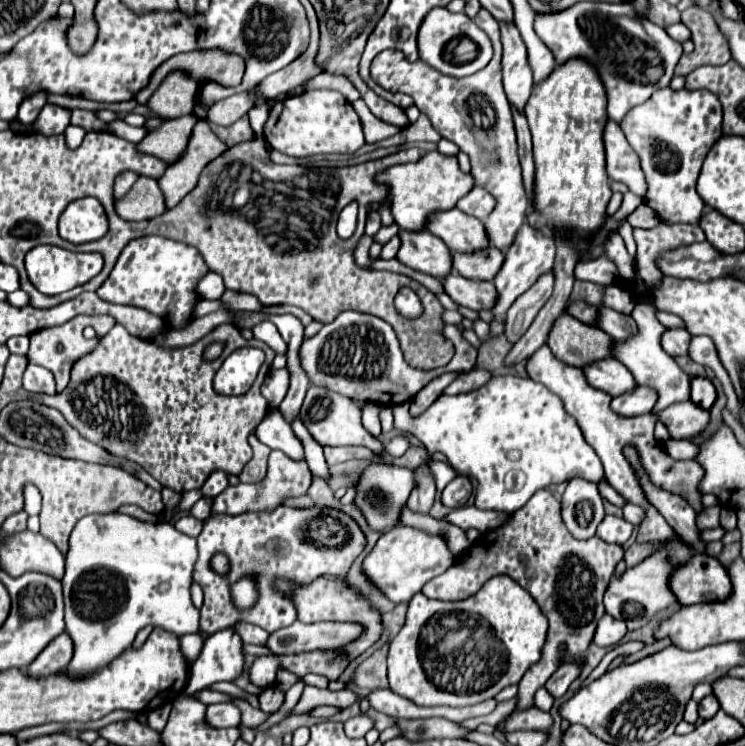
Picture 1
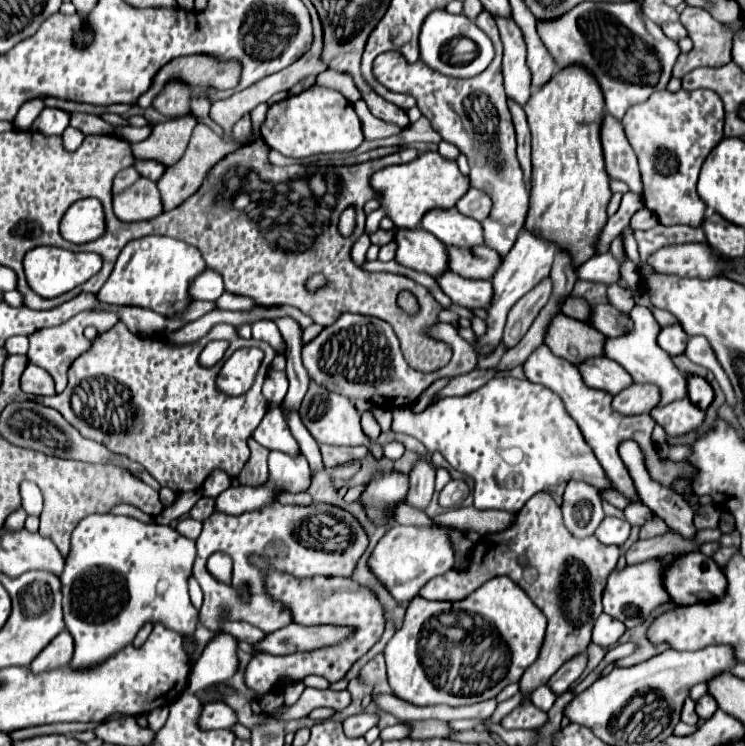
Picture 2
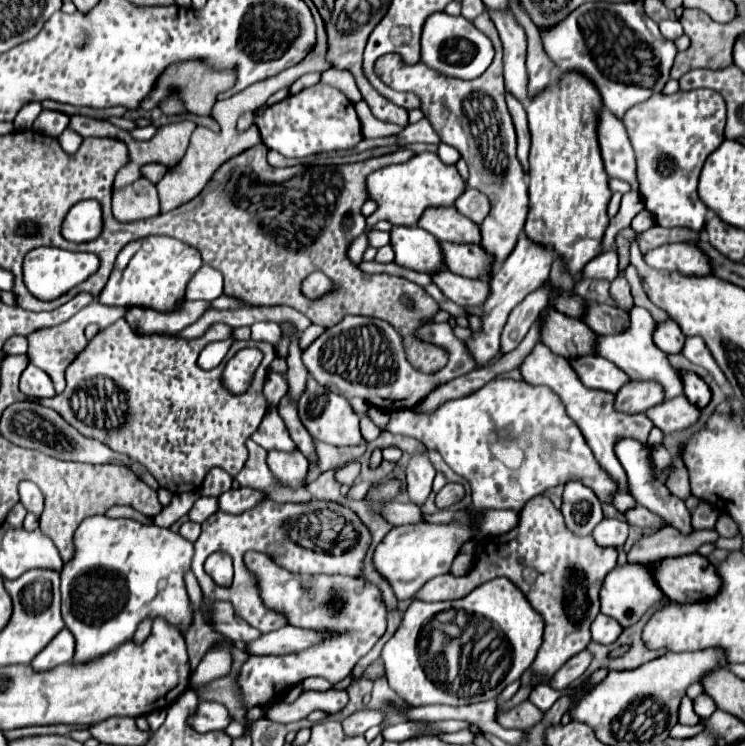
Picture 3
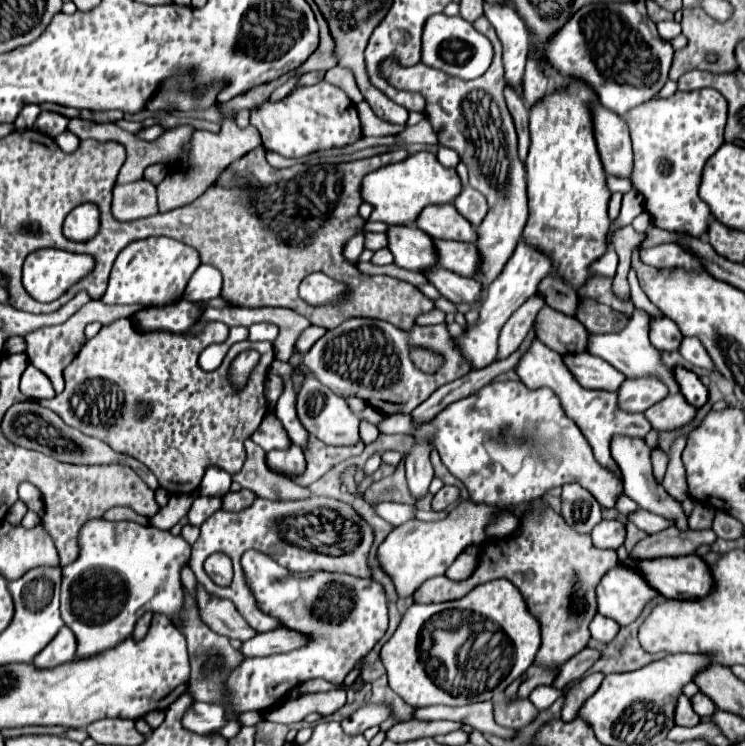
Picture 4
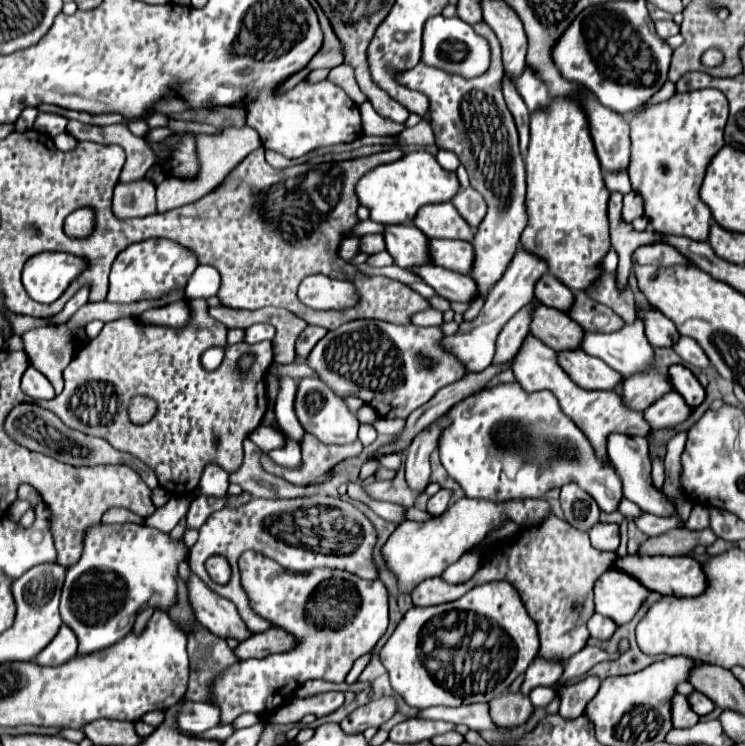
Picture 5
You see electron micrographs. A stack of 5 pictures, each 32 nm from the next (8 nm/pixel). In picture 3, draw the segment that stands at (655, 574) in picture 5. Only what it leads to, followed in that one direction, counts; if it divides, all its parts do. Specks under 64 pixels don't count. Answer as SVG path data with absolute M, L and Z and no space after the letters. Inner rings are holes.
M686 554L654 562L656 582L670 602L692 604L702 602L722 588L716 566L702 554Z

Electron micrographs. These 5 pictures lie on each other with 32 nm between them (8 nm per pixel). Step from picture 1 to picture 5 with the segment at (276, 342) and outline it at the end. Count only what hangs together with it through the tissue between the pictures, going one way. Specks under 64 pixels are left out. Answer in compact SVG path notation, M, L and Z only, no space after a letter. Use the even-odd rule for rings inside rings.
M254 324L254 326L250 326L246 330L246 338L244 340L248 344L254 344L254 342L262 342L262 340L272 340L274 334L276 334L274 326L270 326L270 324Z

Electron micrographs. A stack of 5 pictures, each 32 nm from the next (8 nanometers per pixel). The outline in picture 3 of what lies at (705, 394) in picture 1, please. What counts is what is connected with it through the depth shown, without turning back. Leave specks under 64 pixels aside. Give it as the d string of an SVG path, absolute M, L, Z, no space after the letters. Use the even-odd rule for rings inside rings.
M682 372L682 380L684 380L684 394L686 398L696 406L696 408L704 408L710 400L712 400L712 390L710 386L696 374L692 372Z

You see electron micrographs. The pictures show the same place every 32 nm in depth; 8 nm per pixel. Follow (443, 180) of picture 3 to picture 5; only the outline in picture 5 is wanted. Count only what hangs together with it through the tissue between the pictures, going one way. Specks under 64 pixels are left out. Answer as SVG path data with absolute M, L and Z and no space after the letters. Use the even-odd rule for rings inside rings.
M412 152L398 162L382 164L362 176L358 182L358 200L370 208L370 220L382 224L408 224L416 218L418 210L432 202L450 202L458 194L460 182L456 172L444 170L430 152Z

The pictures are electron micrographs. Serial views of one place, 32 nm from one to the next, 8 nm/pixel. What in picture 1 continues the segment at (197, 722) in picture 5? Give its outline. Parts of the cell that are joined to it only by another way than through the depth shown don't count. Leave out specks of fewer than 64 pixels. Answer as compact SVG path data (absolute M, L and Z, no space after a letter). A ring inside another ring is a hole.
M210 704L206 710L206 720L214 728L230 728L240 726L240 710L232 704Z

